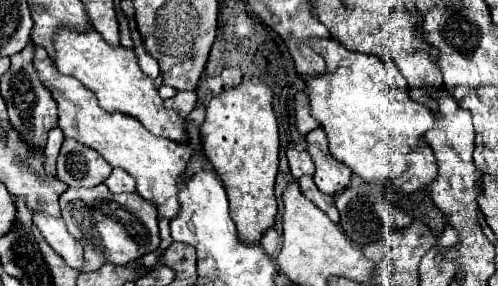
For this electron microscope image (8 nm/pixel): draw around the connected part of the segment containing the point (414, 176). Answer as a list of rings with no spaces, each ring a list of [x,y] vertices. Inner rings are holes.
[[[333,38],[311,42],[311,46],[325,58],[327,70],[325,74],[307,80],[305,92],[309,96],[313,118],[319,120],[321,128],[329,138],[329,152],[333,154],[333,158],[349,166],[351,172],[361,176],[365,182],[381,182],[393,188],[399,196],[427,190],[429,184],[437,178],[437,160],[429,144],[423,142],[423,134],[433,126],[435,118],[425,104],[415,102],[407,94],[407,80],[403,78],[399,68],[393,62],[385,62],[377,56],[345,50],[341,44],[333,42]]]

